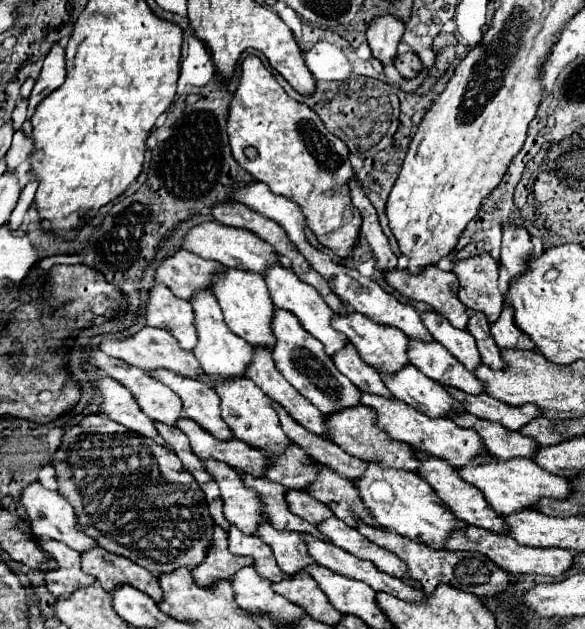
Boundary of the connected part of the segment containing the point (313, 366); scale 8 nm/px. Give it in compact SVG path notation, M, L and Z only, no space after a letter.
M276 309L272 319L272 331L276 337L274 363L278 371L300 395L304 395L312 405L316 405L316 409L322 415L332 415L342 409L360 405L360 391L356 389L356 385L352 385L352 381L348 381L348 377L344 377L336 369L334 361L324 353L320 341L316 341L316 337L312 337L304 327L300 327L300 323L296 321L296 317L292 317L292 313Z

